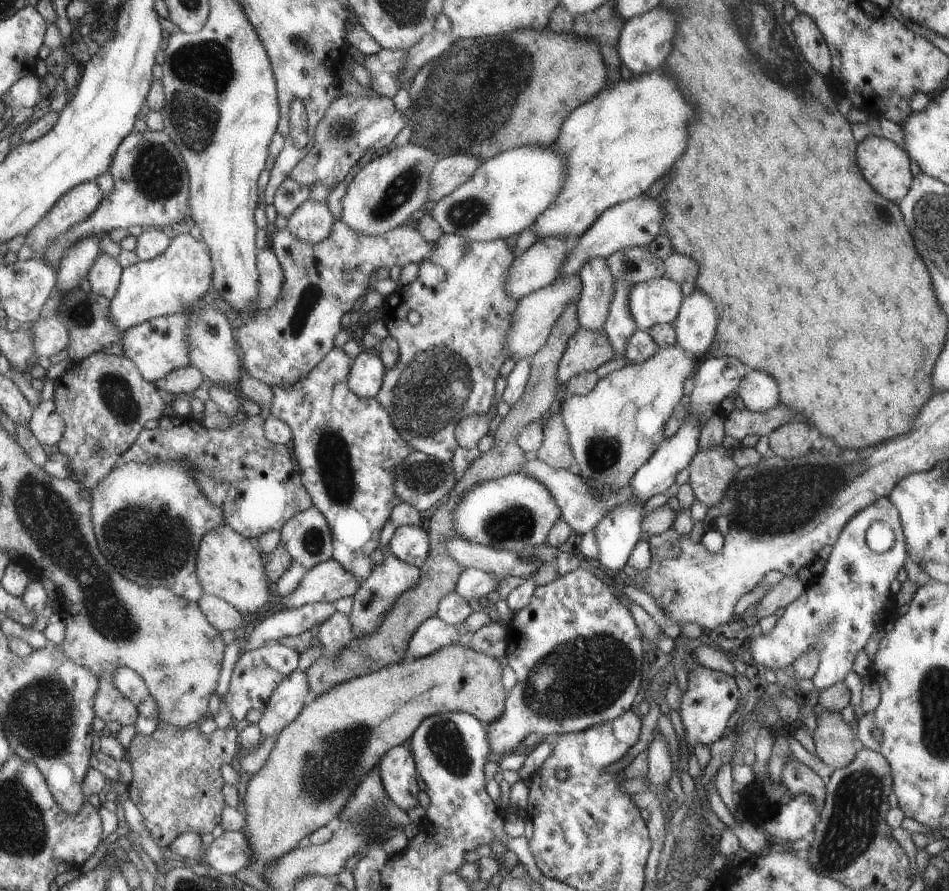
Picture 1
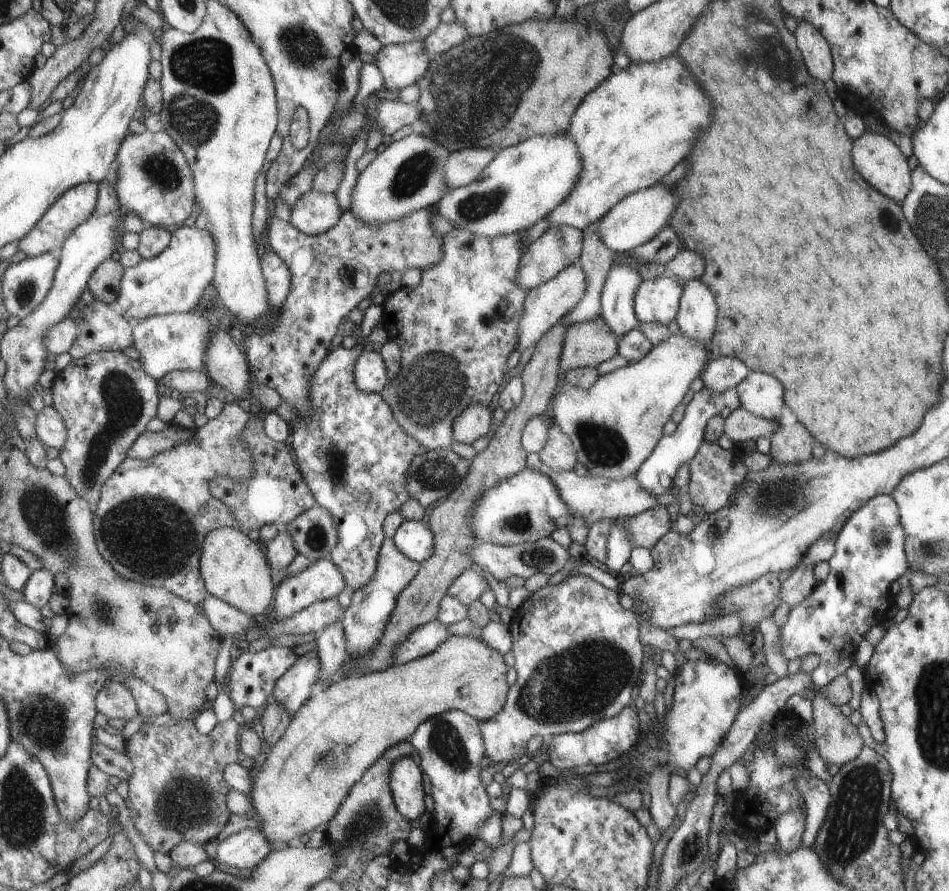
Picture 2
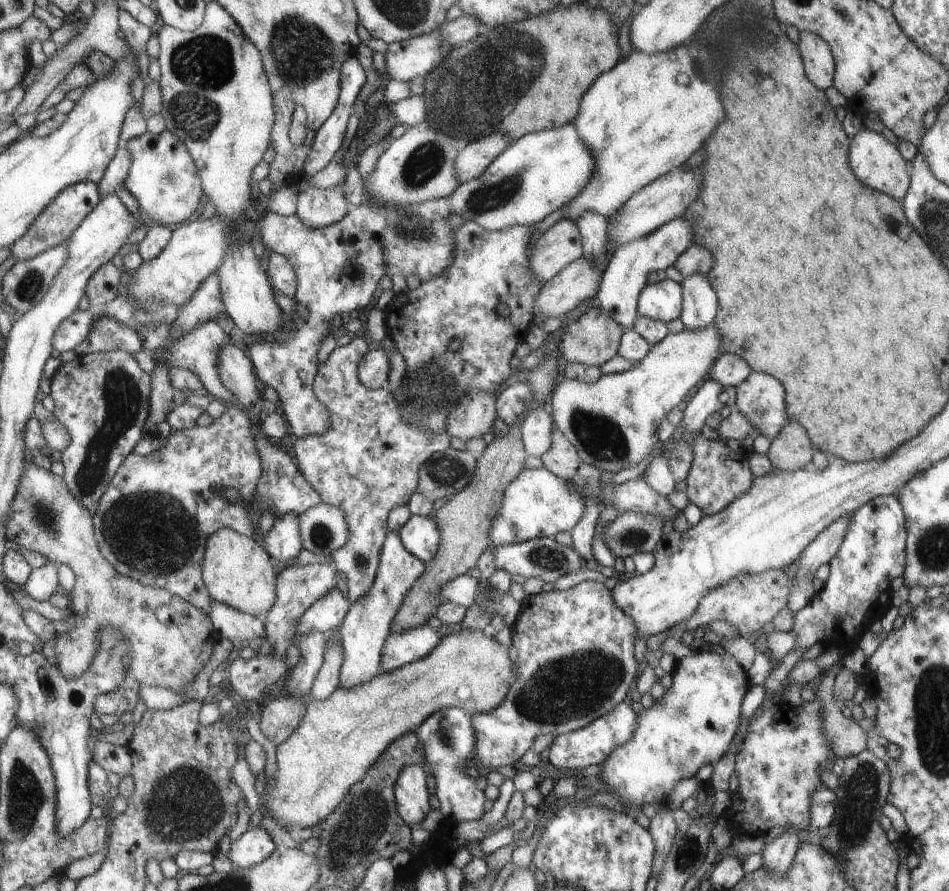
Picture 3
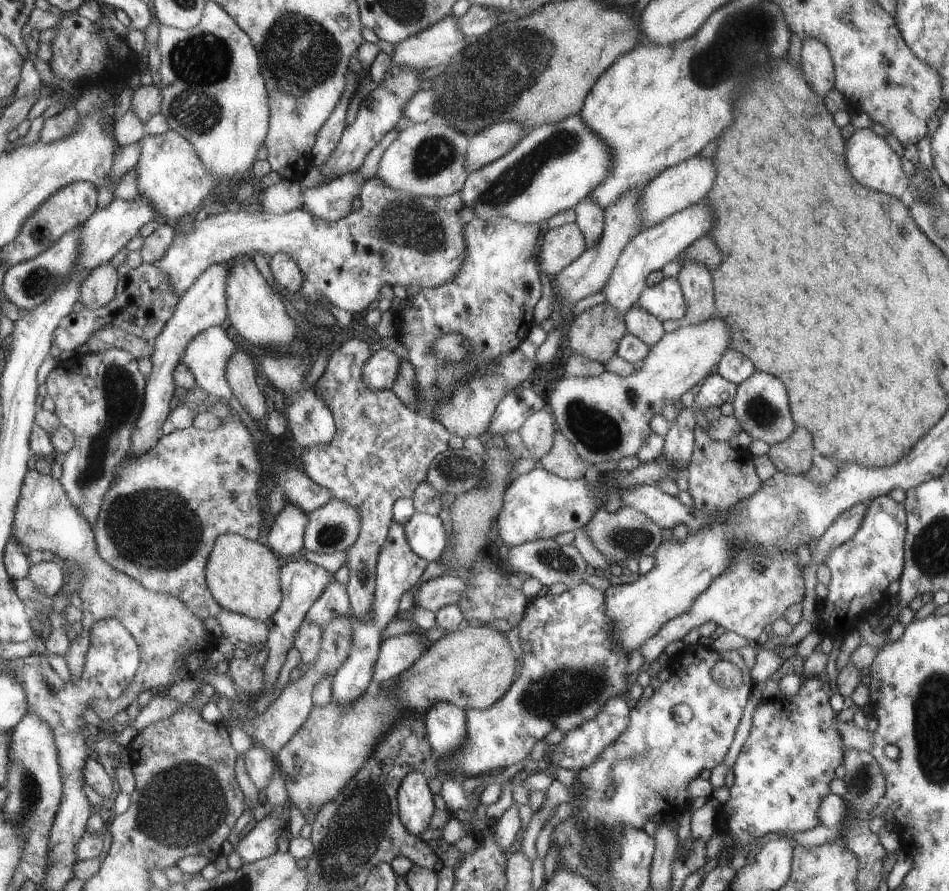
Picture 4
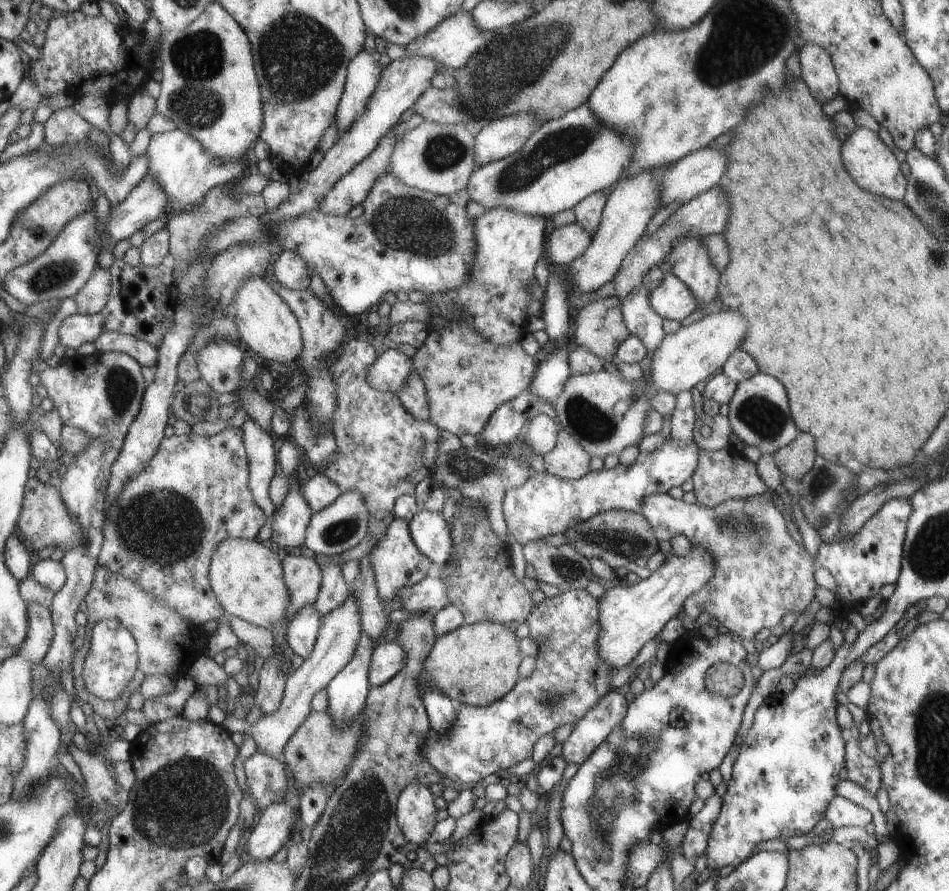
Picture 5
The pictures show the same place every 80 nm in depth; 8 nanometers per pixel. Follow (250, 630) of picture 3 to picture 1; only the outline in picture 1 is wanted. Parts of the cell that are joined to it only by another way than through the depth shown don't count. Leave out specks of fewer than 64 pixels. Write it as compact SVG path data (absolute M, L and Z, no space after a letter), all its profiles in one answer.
M205 594L201 596L198 604L208 620L217 626L221 632L232 630L240 633L249 619L246 614L241 613L235 606L214 595Z

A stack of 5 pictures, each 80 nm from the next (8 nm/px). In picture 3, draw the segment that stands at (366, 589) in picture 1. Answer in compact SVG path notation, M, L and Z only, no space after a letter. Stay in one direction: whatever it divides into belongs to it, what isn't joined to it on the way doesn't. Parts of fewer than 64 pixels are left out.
M400 532L388 534L373 587L369 588L369 594L355 600L355 604L349 610L349 615L340 626L339 632L345 652L345 662L340 672L340 686L353 688L359 684L367 684L369 680L373 680L377 674L381 673L382 652L391 633L391 624L403 606L407 592L425 572L425 564L423 560L413 556L405 548Z

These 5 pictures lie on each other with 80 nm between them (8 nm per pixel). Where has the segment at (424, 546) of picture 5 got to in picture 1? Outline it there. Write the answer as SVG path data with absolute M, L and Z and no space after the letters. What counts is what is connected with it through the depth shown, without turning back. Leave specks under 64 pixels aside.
M417 525L401 526L389 542L389 550L399 560L420 568L431 553L429 532Z

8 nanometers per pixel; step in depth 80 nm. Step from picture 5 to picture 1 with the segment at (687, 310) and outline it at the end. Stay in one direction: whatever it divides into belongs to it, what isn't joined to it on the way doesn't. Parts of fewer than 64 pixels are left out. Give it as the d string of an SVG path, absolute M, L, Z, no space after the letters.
M662 276L631 286L627 294L627 310L636 329L645 331L655 324L675 320L682 300L680 285Z

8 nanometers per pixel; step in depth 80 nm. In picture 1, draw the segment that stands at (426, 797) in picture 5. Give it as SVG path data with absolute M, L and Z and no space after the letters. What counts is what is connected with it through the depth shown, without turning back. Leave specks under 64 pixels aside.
M397 746L380 761L379 772L388 796L401 808L411 810L419 804L419 770L416 757L405 746Z

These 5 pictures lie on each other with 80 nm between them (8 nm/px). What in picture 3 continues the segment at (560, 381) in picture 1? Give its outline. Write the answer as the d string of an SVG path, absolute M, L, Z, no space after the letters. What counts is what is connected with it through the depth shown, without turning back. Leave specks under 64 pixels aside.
M599 307L590 308L577 320L563 328L560 339L560 352L567 364L577 363L599 367L617 355L622 335L624 335L624 329L616 321L613 321L603 309Z

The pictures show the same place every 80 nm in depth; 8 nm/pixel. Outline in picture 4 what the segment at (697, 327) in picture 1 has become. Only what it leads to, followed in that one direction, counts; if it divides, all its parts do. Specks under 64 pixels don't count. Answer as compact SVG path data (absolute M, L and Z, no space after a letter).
M685 262L679 270L676 280L680 282L680 289L685 301L685 315L687 324L699 324L712 317L715 306L715 285L712 283L712 272L703 264Z

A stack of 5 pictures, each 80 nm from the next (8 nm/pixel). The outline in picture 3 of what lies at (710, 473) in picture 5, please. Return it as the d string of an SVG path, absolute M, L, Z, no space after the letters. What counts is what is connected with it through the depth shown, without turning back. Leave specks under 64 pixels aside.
M702 434L695 438L692 462L686 477L686 493L688 503L695 505L704 516L716 514L737 496L747 492L751 488L753 478L747 458L739 458L727 447L725 439L707 440Z

